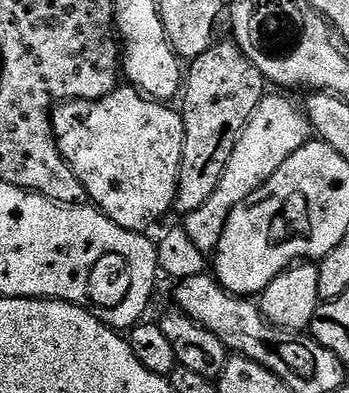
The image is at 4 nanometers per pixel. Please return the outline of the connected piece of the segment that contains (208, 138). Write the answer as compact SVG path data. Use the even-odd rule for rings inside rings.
M217 41L206 53L191 60L182 79L184 140L174 204L181 216L202 209L202 205L210 201L210 193L218 189L218 181L222 181L226 161L230 161L230 153L234 153L242 129L266 94L264 74L244 56L235 42L227 42Z

